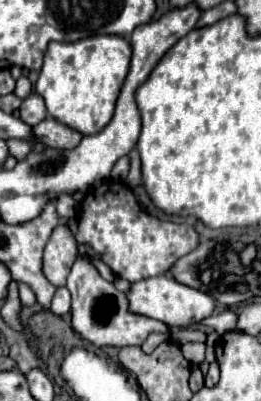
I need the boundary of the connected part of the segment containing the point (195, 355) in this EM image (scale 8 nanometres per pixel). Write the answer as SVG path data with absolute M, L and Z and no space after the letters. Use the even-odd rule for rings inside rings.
M189 342L181 346L181 351L187 361L199 365L205 359L206 345L204 343Z

